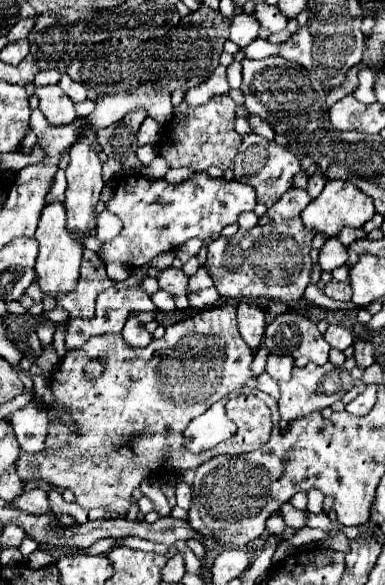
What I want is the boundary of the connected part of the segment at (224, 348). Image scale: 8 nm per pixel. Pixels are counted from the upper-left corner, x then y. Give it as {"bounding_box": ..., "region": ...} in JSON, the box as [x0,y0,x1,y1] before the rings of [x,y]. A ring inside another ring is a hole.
{"bounding_box":[38,304,274,516],"region":[[[222,304],[204,310],[194,318],[172,324],[166,328],[166,334],[160,340],[154,338],[146,348],[128,346],[120,338],[120,334],[92,336],[82,348],[70,350],[62,358],[60,368],[52,372],[50,390],[54,394],[56,418],[50,422],[48,436],[44,442],[46,448],[44,452],[40,452],[40,462],[38,462],[40,480],[44,480],[50,486],[70,488],[76,494],[76,502],[86,510],[104,506],[124,516],[128,512],[132,492],[144,480],[148,480],[148,474],[150,478],[158,476],[160,472],[178,474],[180,470],[198,468],[202,462],[218,454],[244,454],[260,448],[270,438],[270,430],[274,424],[270,420],[270,408],[256,394],[240,394],[234,396],[232,402],[228,402],[226,414],[238,426],[238,432],[230,440],[200,454],[192,454],[180,446],[182,430],[192,418],[206,412],[216,400],[244,388],[244,384],[254,376],[250,368],[252,362],[254,362],[254,352],[240,338],[240,332],[236,328],[234,304]],[[94,358],[102,360],[104,366],[100,378],[86,376],[86,364]],[[64,408],[70,412],[74,426],[80,430],[80,434],[74,432],[72,438],[66,438],[66,422],[62,420]]]}

